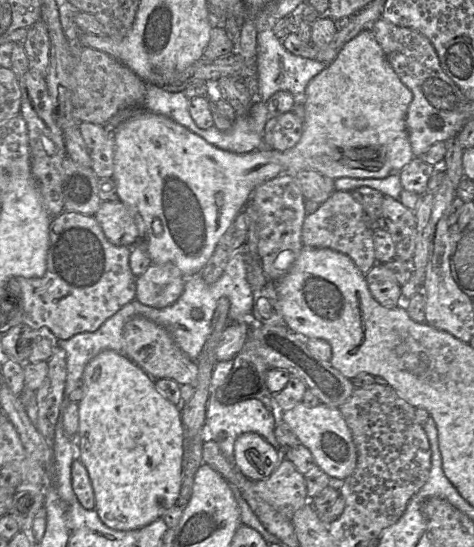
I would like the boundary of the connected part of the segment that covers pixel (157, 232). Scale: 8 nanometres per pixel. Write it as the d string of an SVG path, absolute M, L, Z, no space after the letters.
M366 28L350 41L348 41L342 47L335 60L329 63L327 67L324 68L324 70L322 70L308 83L305 90L305 95L301 99L305 109L303 134L299 142L293 148L280 151L266 146L262 147L262 149L254 150L249 153L233 153L230 151L222 150L208 143L198 134L192 132L185 126L177 123L165 115L143 111L137 116L119 125L114 133L114 172L112 178L116 184L116 191L119 200L134 211L135 221L139 231L138 242L144 243L152 263L173 263L185 277L189 277L193 274L201 272L201 270L210 260L223 235L232 225L236 216L240 212L244 211L244 208L251 200L251 196L254 190L261 184L273 178L282 175L294 176L294 174L300 170L315 170L322 175L332 179L386 178L394 174L399 175L400 171L414 158L406 126L406 114L412 98L412 92L407 86L403 84L392 68L373 32L370 28Z

